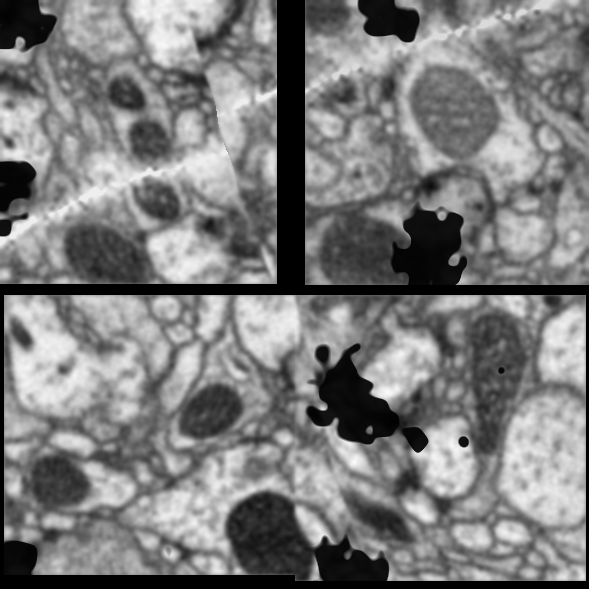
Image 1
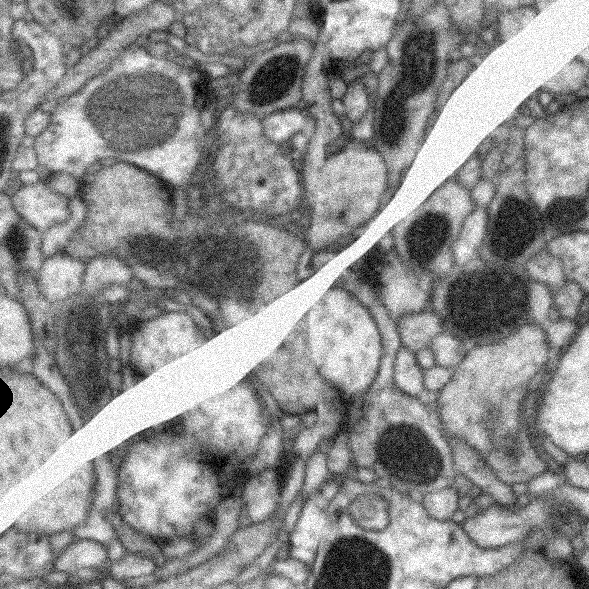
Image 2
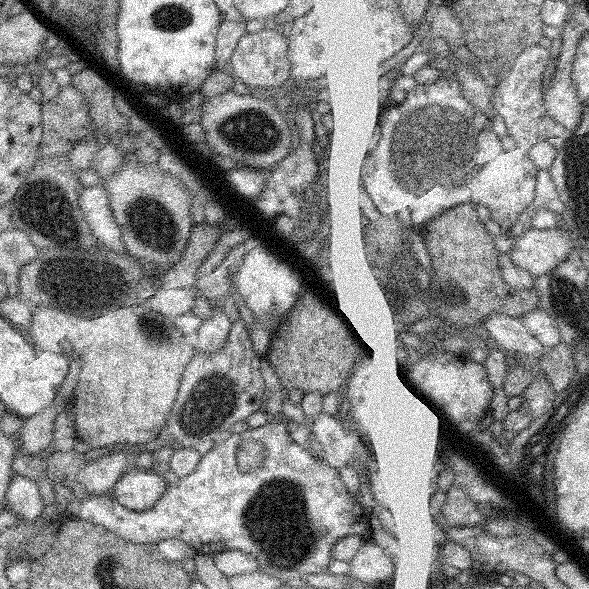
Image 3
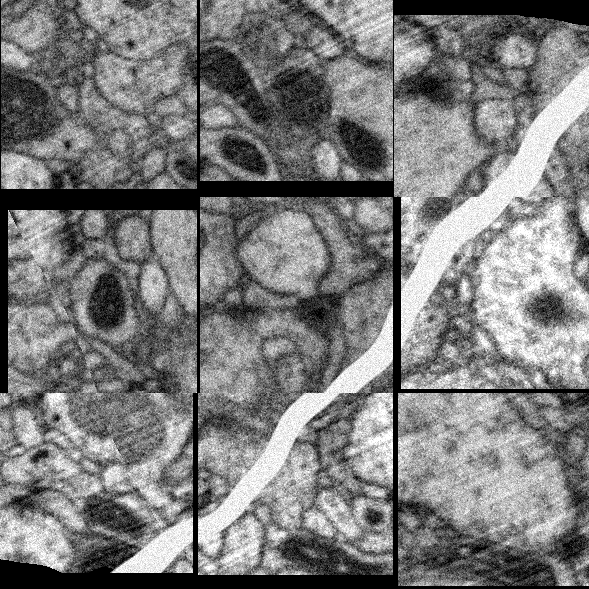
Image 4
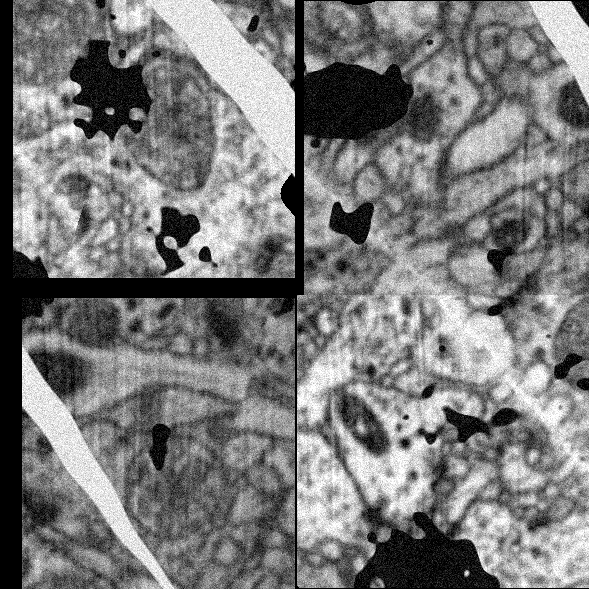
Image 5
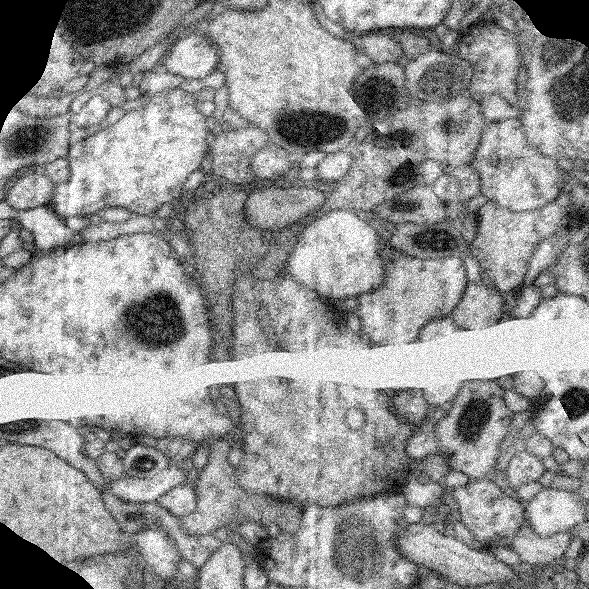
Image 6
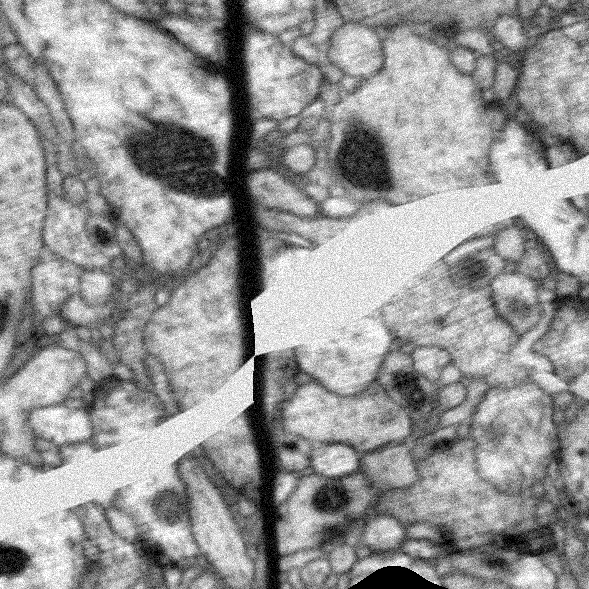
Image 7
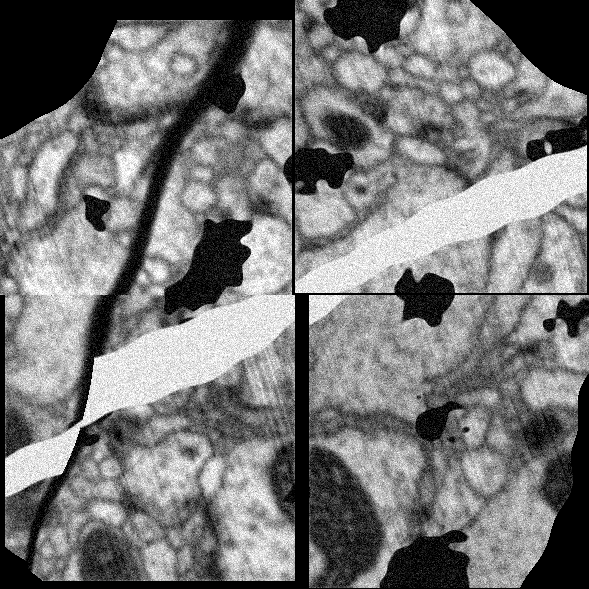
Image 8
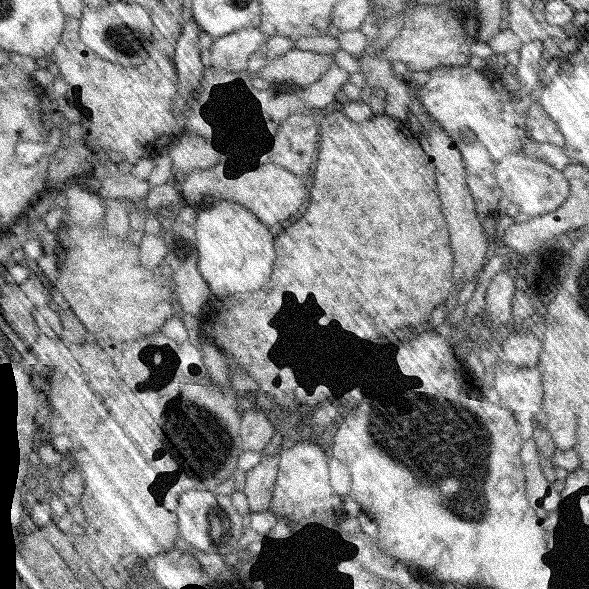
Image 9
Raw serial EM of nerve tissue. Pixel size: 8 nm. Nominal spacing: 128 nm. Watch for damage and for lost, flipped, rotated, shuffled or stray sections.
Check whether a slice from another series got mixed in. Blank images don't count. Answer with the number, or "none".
5

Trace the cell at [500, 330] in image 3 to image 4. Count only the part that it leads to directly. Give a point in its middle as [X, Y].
[333, 506]

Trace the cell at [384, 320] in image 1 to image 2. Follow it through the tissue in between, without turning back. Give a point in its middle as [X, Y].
[169, 480]

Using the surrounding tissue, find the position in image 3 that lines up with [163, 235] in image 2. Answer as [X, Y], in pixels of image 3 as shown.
[427, 277]

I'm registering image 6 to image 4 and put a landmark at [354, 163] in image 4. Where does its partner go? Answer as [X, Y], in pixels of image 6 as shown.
[320, 147]

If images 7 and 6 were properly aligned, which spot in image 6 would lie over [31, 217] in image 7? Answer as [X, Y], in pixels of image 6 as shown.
[91, 507]

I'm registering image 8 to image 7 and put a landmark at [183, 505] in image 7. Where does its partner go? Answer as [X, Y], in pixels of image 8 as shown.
[530, 264]

